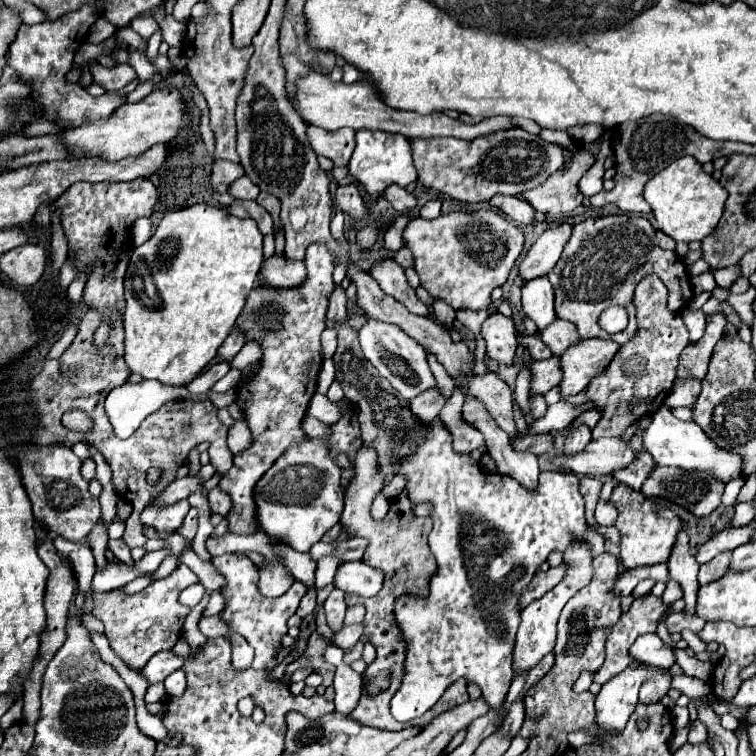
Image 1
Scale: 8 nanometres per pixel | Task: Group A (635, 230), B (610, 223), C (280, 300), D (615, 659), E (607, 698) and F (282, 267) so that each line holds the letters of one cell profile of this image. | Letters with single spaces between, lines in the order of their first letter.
A B
C
D
E
F

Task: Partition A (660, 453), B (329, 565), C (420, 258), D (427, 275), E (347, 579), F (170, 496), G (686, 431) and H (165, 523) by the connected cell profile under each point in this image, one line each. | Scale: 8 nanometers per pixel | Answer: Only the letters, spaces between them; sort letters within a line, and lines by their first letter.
A G
B
C D
E
F
H

